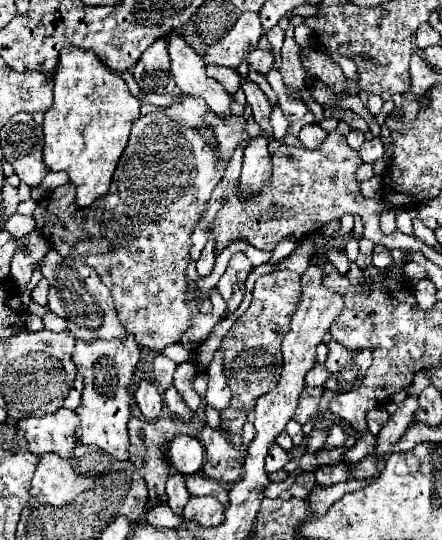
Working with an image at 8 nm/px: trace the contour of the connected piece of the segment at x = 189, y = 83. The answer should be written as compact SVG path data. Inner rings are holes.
M176 32L168 34L166 42L172 60L172 76L176 78L182 94L204 98L210 110L220 118L232 116L230 104L234 102L234 98L214 78L206 74L206 64L202 56L198 56Z

